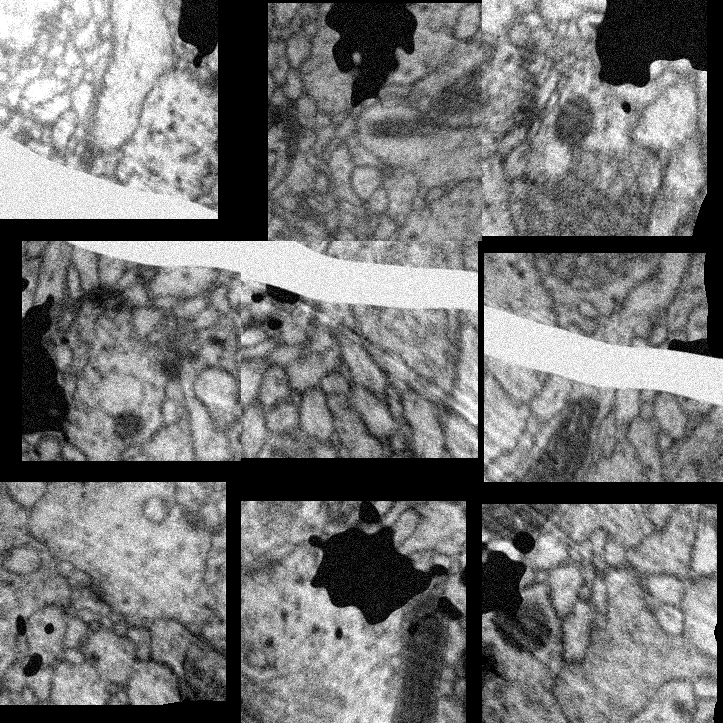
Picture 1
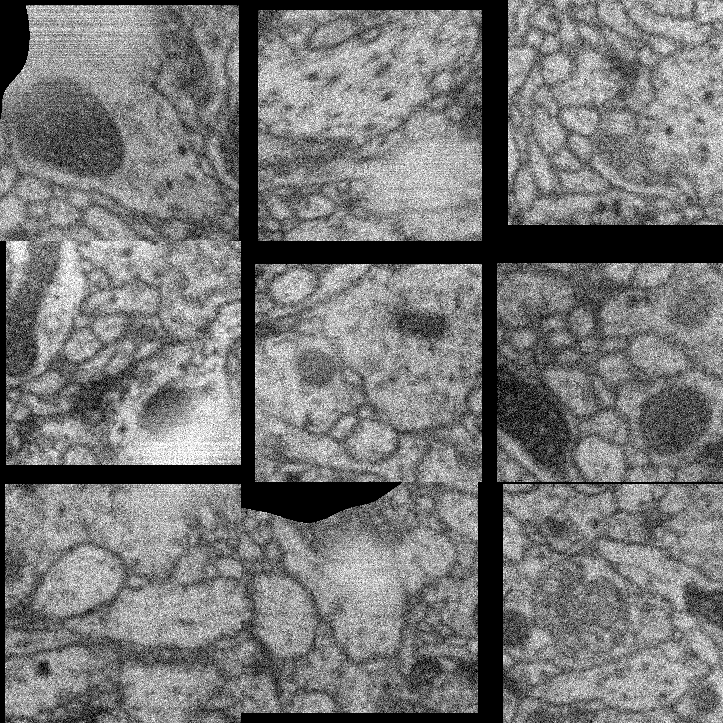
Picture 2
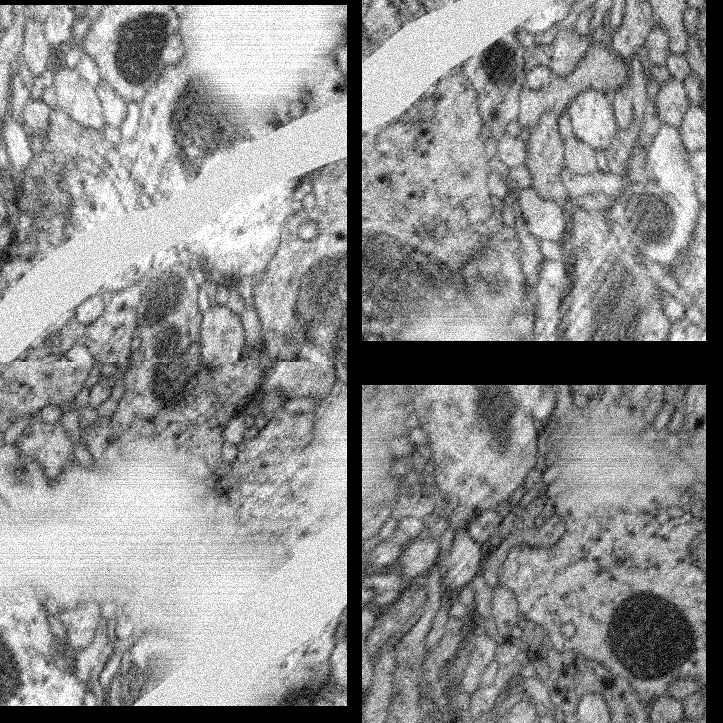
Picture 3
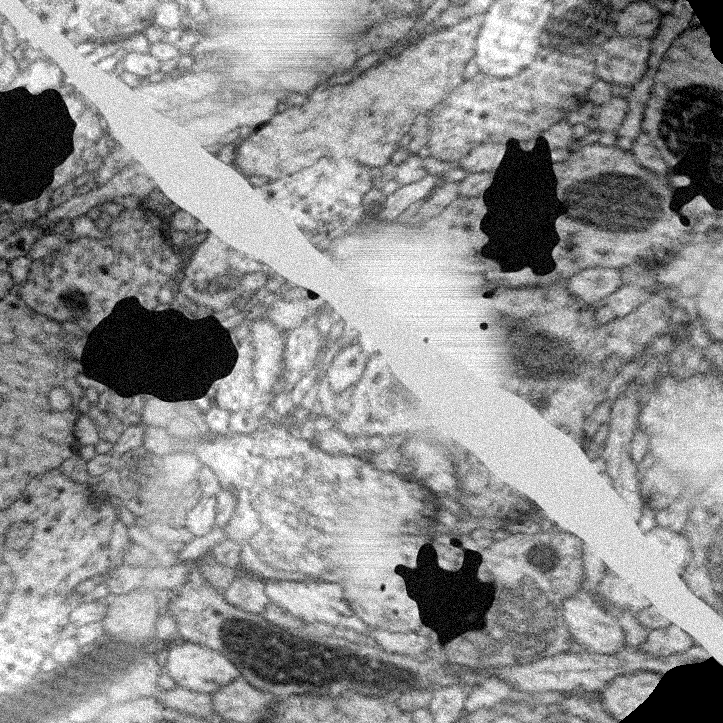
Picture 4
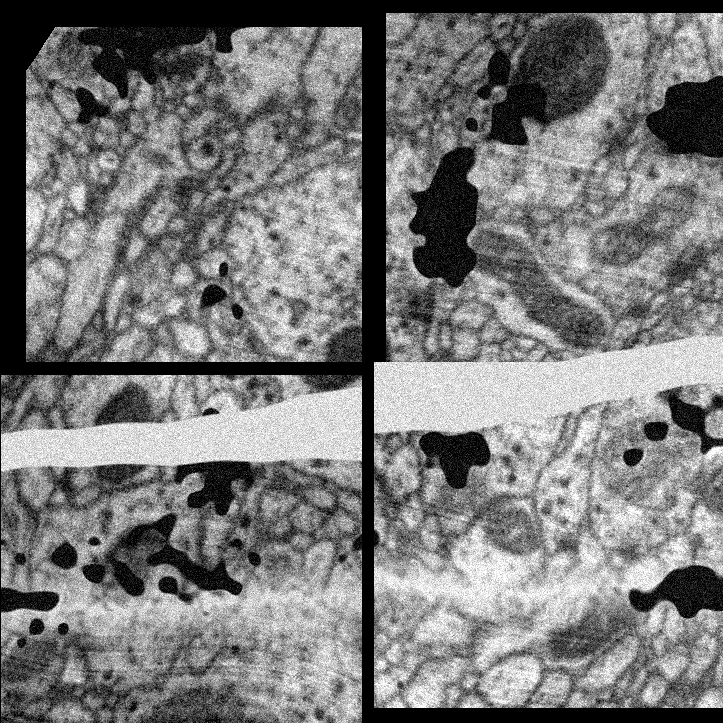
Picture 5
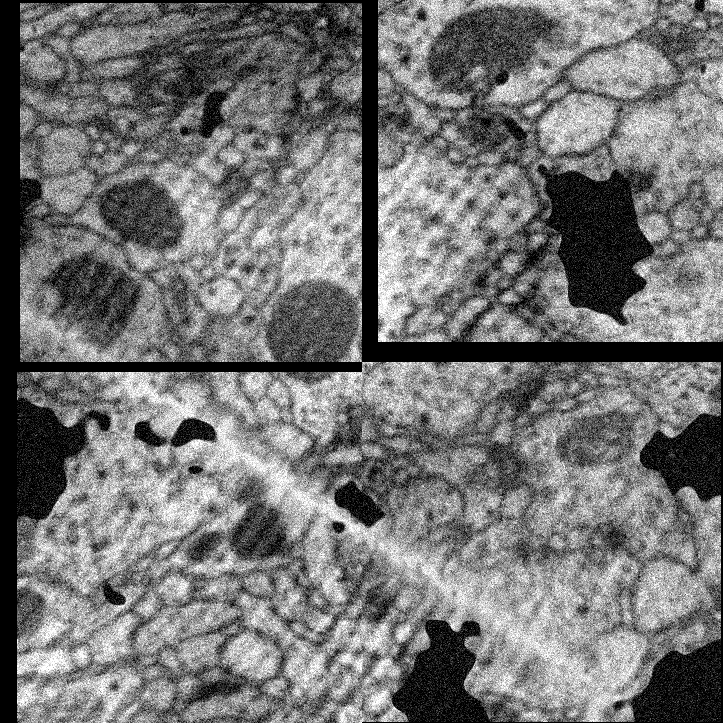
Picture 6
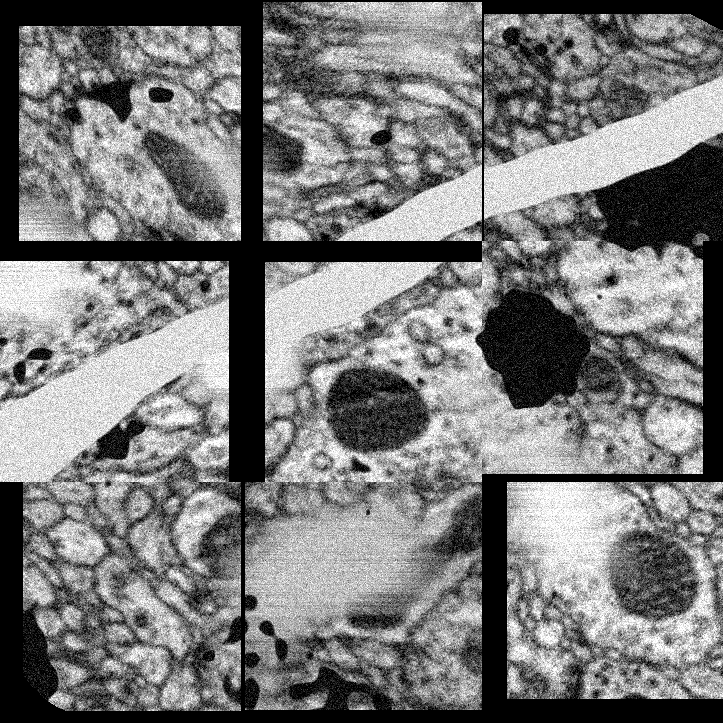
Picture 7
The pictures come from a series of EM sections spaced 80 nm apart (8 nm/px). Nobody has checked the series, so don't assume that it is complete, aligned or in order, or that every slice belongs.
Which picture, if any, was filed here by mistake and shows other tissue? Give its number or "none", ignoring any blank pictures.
none

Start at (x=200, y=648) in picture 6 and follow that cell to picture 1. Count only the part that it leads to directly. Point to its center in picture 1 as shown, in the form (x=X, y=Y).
(x=459, y=594)

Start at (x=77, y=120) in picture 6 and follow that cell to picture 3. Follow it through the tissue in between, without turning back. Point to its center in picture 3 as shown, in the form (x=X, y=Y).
(x=36, y=50)

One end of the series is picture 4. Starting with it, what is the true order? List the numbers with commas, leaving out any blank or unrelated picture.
4, 1, 2, 5, 7, 3, 6

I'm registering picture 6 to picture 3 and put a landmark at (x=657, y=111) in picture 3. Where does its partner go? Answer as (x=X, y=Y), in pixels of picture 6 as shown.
(x=280, y=722)

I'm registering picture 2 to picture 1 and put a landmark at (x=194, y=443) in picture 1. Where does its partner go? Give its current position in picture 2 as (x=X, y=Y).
(x=344, y=305)

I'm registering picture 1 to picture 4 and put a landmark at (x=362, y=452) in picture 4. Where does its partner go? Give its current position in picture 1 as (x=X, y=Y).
(x=419, y=199)

